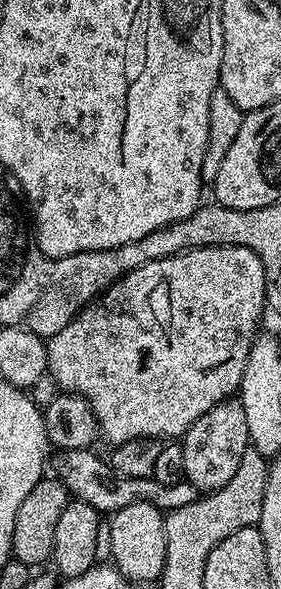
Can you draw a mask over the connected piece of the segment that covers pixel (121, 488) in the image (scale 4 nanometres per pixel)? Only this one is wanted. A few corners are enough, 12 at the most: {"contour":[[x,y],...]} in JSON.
{"contour":[[90,448],[63,451],[57,475],[100,514],[148,502],[165,514],[198,499],[185,478],[121,476]]}

